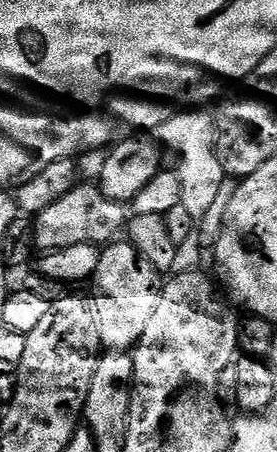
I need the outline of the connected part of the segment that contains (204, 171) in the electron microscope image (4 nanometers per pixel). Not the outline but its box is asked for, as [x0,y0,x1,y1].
[154,111,226,223]

